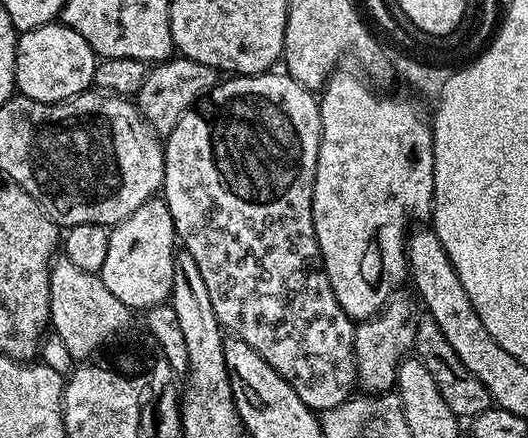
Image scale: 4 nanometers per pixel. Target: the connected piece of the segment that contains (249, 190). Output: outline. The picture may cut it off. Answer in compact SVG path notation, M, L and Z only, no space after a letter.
M278 70L262 72L258 76L235 76L223 79L217 84L210 95L199 100L176 122L170 135L165 137L164 151L166 165L161 191L168 210L172 214L175 237L181 247L196 261L200 275L204 277L204 286L208 286L208 298L212 298L212 310L216 310L216 318L223 329L231 337L248 342L280 378L284 378L300 394L300 398L315 413L326 414L331 410L338 410L342 403L350 396L350 391L356 388L358 371L354 365L354 331L355 321L336 302L336 294L332 294L332 286L328 282L328 274L322 268L322 255L318 249L318 239L312 218L312 190L316 178L316 158L320 150L320 114L318 100L309 88L300 86L290 76Z

